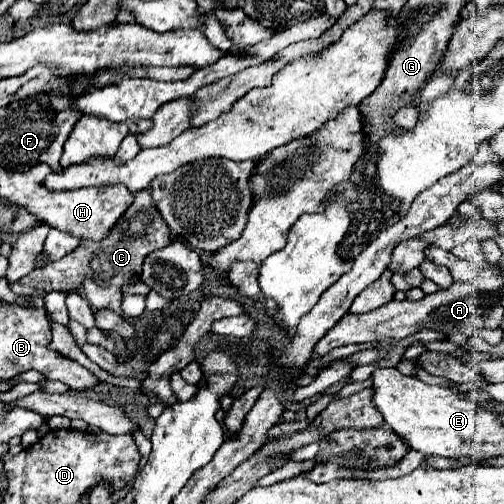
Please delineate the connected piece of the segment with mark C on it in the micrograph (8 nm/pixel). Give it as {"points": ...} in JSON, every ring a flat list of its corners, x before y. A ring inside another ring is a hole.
{"points":[[140,190,140,192,136,192,134,202,128,206,128,212,124,212,124,216,120,216,120,220,116,222,116,228,112,228,112,232,108,232,108,238,100,240,100,244,96,244,92,240,82,240,74,252,70,252,68,256,64,256,58,262,52,262,52,264,46,264,44,268,32,270,18,282,10,284,10,288,14,294,30,294,30,296,42,298,52,290,62,290,62,292,80,290,84,276,92,276,96,280,96,284,100,284,100,286,110,286,110,284,122,286,124,282,140,280,140,270,142,270,144,258,152,250,166,246,168,242,170,242,170,228,168,228,168,224,164,224,164,218,160,216,156,204,152,204,152,192]]}

